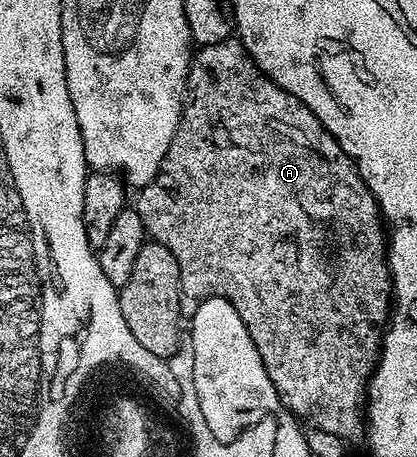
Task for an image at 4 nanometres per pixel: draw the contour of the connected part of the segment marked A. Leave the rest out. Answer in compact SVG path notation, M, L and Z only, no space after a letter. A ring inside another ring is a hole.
M231 37L217 43L216 45L208 45L207 47L198 47L193 52L190 60L190 72L186 78L186 98L182 105L182 116L180 117L180 125L176 129L176 137L172 137L172 145L168 145L168 153L164 157L164 161L160 165L160 169L156 173L156 177L146 187L141 188L137 192L138 203L136 209L140 213L140 221L144 221L146 226L146 234L153 242L162 243L172 253L172 257L176 257L176 265L180 269L180 285L182 291L182 313L183 316L189 317L196 313L196 309L206 299L212 297L220 297L227 299L234 306L236 313L246 326L250 328L250 336L256 345L256 349L262 358L262 364L266 370L266 375L272 381L272 385L278 394L278 402L289 414L303 424L309 425L318 431L330 433L337 436L342 441L354 439L358 434L363 434L364 431L364 400L368 395L368 384L370 376L374 373L374 368L380 354L382 345L382 337L384 334L383 328L390 322L392 314L392 292L394 283L390 279L390 261L388 258L388 231L384 226L384 216L381 207L374 199L373 193L368 189L368 185L362 180L362 174L355 167L353 159L347 157L340 149L340 145L335 139L322 128L322 122L316 117L316 113L312 113L312 109L308 109L308 105L304 105L295 95L288 93L284 89L280 89L280 85L272 82L260 68L254 64L252 57L242 47L241 42L237 38Z

